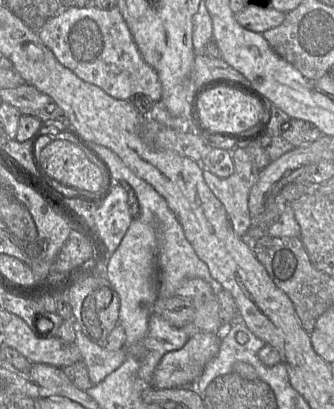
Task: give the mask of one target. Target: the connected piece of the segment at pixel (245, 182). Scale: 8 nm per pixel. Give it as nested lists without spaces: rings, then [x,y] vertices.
[[[244,146],[235,147],[231,155],[234,171],[229,177],[220,178],[207,169],[203,169],[202,174],[207,186],[224,206],[235,233],[245,237],[252,225],[248,196],[260,170]]]

